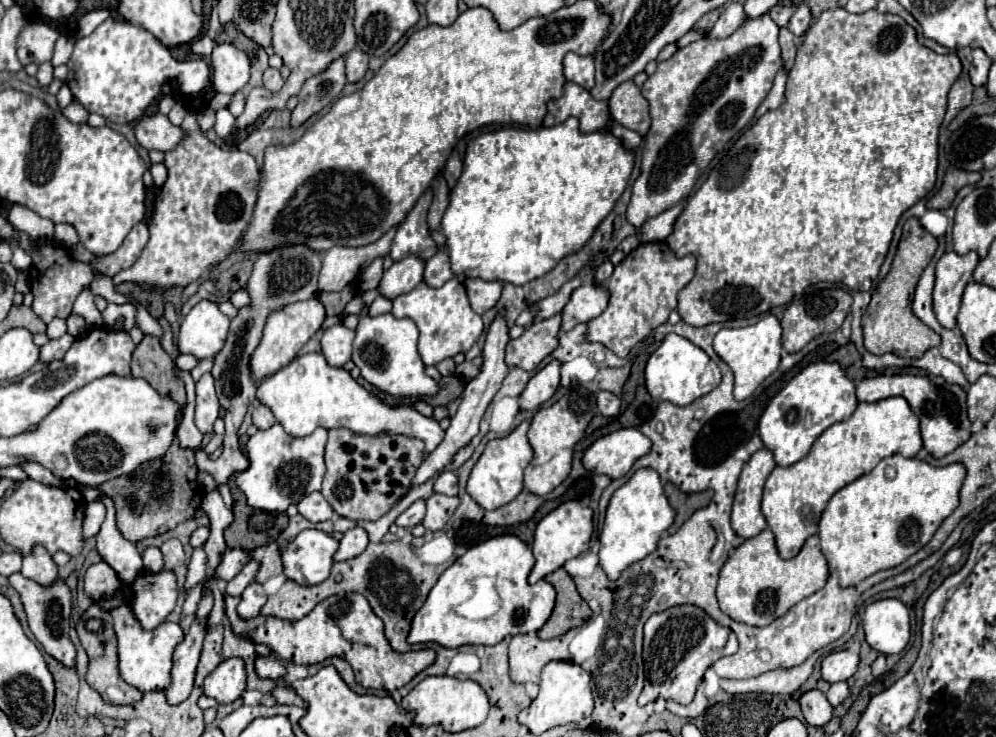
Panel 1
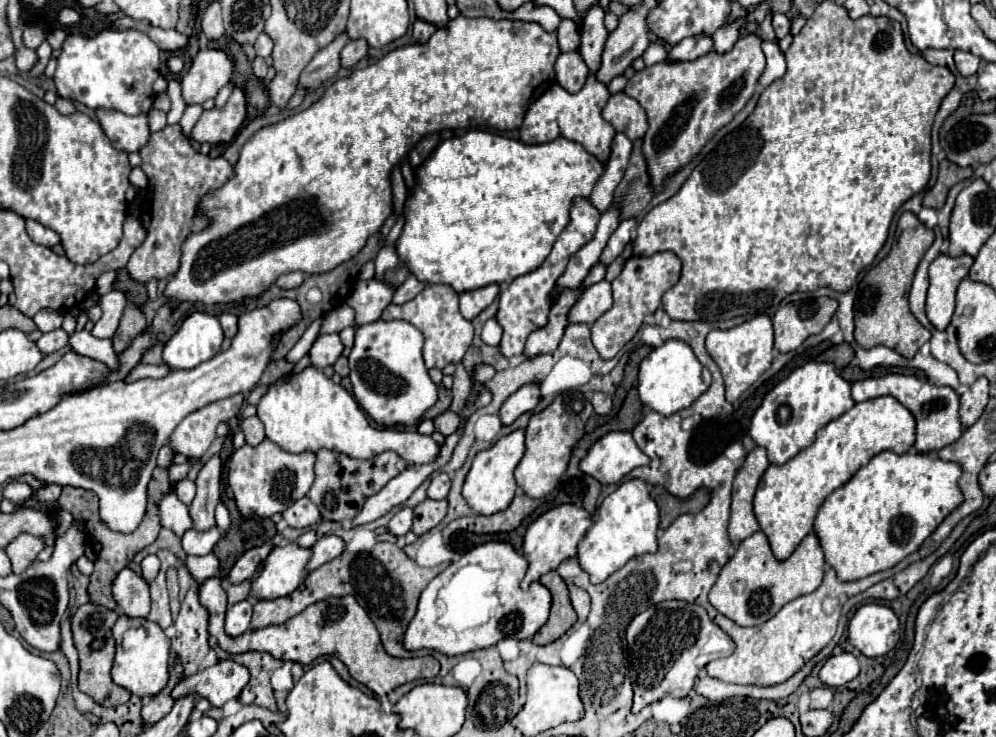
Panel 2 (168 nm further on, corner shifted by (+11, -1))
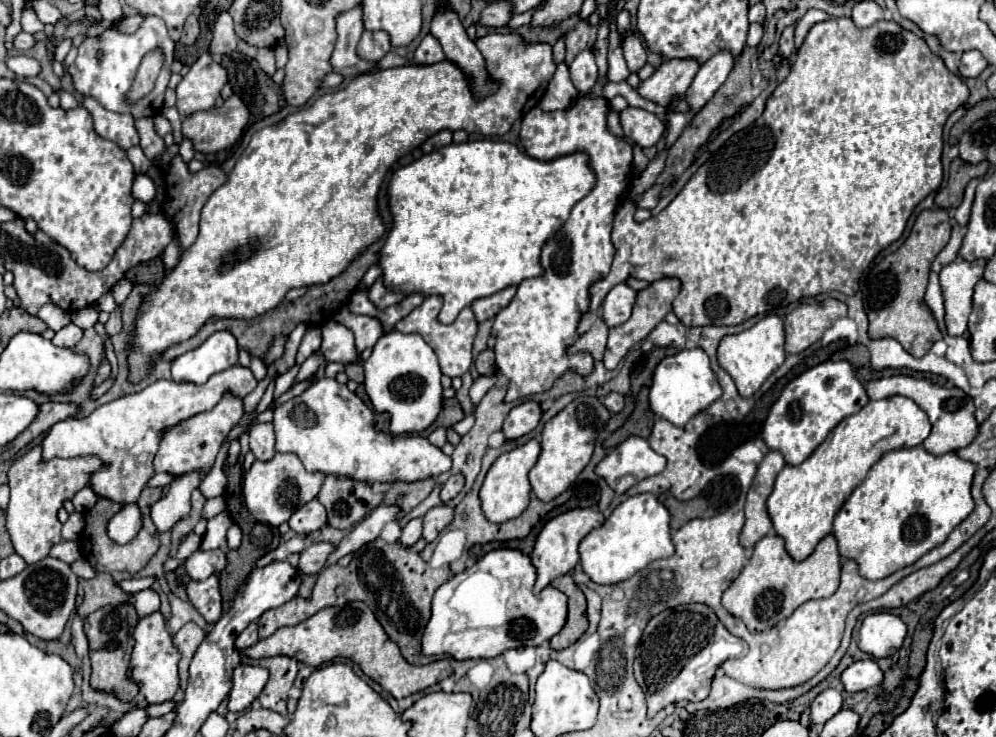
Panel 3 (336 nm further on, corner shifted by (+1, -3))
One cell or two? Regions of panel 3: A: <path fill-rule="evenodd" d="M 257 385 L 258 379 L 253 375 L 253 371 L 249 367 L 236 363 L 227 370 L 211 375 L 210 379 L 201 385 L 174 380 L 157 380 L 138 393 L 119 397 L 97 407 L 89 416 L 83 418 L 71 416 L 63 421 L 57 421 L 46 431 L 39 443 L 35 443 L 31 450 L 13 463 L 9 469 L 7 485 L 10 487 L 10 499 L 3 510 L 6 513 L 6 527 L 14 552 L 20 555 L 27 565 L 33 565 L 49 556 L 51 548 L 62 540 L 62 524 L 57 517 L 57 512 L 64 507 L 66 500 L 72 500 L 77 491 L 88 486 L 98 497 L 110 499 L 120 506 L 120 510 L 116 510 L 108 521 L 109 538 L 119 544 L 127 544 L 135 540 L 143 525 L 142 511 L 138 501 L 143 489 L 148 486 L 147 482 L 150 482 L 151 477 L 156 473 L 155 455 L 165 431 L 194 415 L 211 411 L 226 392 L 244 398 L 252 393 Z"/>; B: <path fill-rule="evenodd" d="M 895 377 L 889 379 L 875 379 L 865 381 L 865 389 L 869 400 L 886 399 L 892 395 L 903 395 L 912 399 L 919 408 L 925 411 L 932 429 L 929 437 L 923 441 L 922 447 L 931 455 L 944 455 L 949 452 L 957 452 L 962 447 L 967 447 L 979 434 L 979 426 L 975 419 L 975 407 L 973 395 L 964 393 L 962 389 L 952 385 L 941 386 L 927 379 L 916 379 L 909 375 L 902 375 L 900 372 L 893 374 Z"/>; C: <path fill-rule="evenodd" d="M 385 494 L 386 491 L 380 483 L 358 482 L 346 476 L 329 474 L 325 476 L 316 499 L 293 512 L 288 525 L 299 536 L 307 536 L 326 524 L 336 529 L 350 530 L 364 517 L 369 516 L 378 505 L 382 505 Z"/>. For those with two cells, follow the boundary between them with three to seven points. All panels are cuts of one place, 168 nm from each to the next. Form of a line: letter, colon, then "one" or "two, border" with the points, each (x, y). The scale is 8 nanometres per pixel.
A: two, border (39, 443), (42, 461), (53, 457), (94, 456), (100, 465), (89, 476), (90, 485)
B: one
C: two, border (316, 499), (324, 507), (327, 523)

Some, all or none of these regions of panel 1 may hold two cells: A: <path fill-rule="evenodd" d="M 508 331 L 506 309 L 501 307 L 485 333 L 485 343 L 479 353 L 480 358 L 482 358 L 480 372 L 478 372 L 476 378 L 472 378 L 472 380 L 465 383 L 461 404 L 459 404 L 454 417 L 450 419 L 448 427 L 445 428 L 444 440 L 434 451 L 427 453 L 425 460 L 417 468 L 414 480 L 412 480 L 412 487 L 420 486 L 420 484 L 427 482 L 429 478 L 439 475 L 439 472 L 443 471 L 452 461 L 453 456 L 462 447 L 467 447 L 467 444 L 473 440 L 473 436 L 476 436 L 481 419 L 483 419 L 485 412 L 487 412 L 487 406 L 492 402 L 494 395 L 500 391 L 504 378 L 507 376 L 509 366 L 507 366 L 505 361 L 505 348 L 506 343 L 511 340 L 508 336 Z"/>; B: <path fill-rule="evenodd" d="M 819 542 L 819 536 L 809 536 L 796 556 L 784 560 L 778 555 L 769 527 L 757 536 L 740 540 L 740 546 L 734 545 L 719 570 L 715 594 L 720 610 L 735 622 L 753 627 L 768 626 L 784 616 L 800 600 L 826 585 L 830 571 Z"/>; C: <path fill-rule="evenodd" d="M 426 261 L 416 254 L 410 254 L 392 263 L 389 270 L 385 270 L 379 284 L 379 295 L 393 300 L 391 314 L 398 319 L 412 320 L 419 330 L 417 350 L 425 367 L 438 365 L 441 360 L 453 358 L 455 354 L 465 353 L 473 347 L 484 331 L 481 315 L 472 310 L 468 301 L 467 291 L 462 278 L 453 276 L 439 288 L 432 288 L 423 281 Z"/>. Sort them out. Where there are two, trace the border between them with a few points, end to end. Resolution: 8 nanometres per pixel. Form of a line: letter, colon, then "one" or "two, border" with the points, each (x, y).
A: one
B: one
C: two, border (423, 281), (420, 281), (408, 291), (400, 293), (393, 301)

